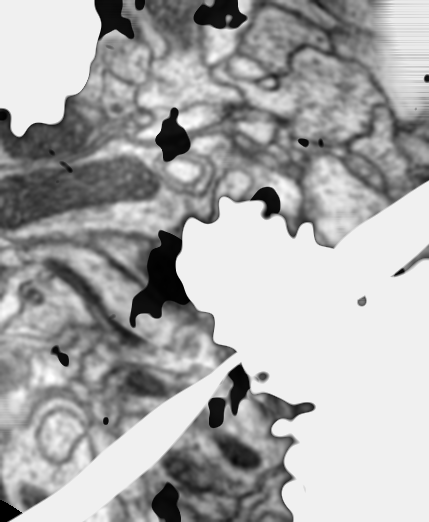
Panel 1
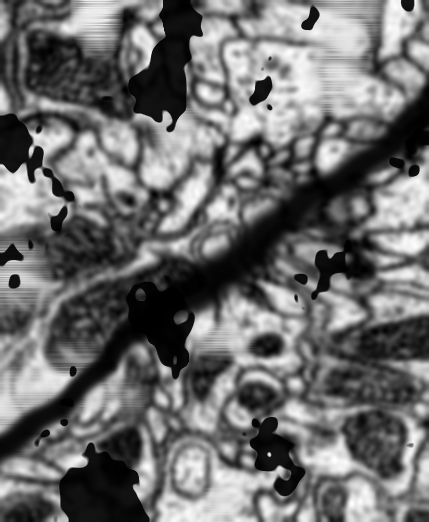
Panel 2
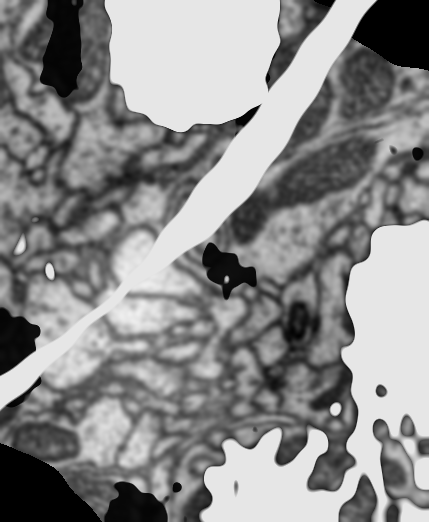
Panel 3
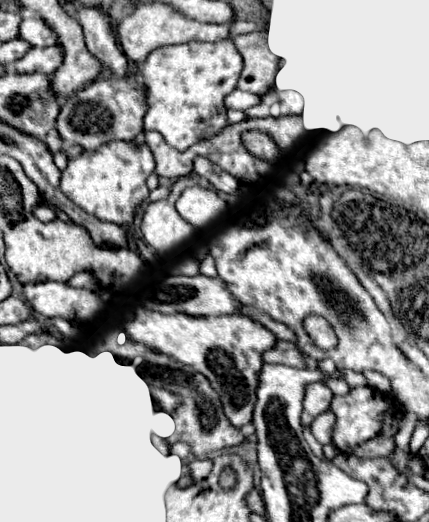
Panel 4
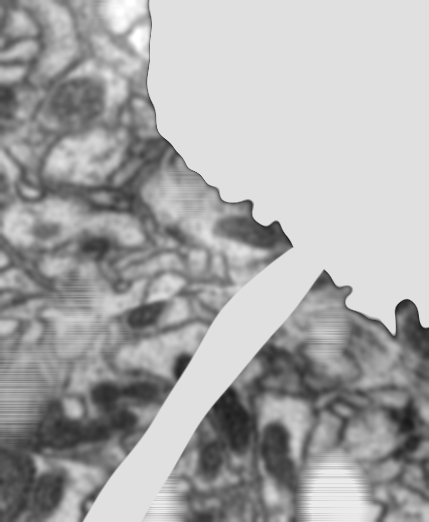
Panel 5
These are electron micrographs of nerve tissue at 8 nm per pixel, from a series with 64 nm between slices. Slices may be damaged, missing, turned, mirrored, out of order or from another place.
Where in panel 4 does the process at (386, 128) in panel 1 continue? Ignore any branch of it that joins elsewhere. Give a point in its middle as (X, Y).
(114, 108)

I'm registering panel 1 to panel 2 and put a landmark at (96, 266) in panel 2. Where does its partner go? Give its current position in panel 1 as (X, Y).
(58, 156)

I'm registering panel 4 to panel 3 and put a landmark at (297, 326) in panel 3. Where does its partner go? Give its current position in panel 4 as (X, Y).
(181, 293)

